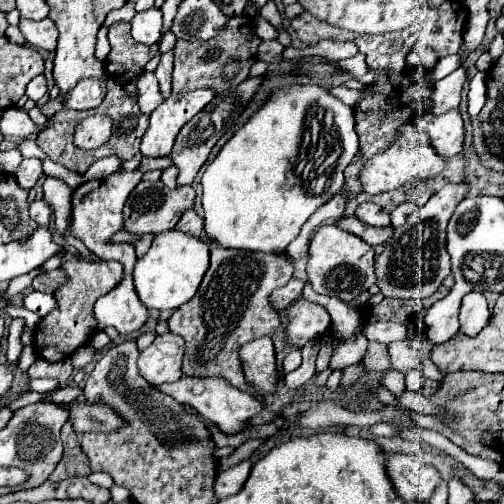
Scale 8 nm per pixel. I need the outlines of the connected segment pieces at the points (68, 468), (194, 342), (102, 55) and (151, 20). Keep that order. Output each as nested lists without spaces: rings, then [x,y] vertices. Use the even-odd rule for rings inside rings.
[[[67,422],[61,430],[61,440],[65,444],[65,452],[61,462],[57,464],[55,472],[49,476],[49,482],[61,482],[65,478],[73,478],[73,476],[89,476],[91,468],[89,468],[89,458],[87,454],[81,450],[81,442],[79,436],[73,432],[73,428],[69,426],[71,422]]]
[[[211,246],[211,264],[205,272],[205,278],[197,290],[197,294],[185,304],[179,306],[169,318],[169,332],[179,334],[185,340],[185,356],[183,356],[183,374],[185,376],[223,376],[235,388],[247,392],[251,386],[245,382],[239,362],[239,348],[245,342],[273,336],[273,332],[281,326],[279,312],[271,308],[269,296],[273,290],[285,286],[291,280],[293,262],[281,254],[265,254],[265,252],[249,252],[249,250],[231,250],[221,246]]]
[[[103,26],[101,30],[99,30],[99,34],[97,34],[97,46],[95,46],[95,56],[97,56],[97,60],[105,60],[107,58],[107,54],[109,54],[109,40],[107,40],[107,28]]]
[[[149,8],[145,12],[135,14],[135,18],[131,20],[131,36],[139,42],[139,44],[159,44],[161,40],[161,10],[159,8]]]

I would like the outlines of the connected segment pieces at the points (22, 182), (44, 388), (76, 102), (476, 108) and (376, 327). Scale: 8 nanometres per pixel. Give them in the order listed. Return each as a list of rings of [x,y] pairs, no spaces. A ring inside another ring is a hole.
[[[23,158],[23,162],[19,164],[19,168],[13,172],[17,184],[25,190],[31,190],[35,186],[35,182],[43,176],[43,168],[41,162],[37,158]]]
[[[28,379],[28,384],[33,391],[39,393],[53,392],[59,386],[57,380]]]
[[[85,78],[73,90],[65,92],[65,108],[73,110],[91,110],[97,108],[105,98],[105,82],[97,78]]]
[[[485,72],[473,74],[473,76],[469,78],[469,106],[467,106],[467,114],[469,114],[471,118],[475,118],[475,116],[481,112],[481,108],[483,108],[483,104],[485,104],[485,100],[487,100],[485,92],[487,92]]]
[[[373,322],[373,324],[365,324],[363,332],[369,340],[381,342],[385,346],[389,346],[395,340],[405,340],[407,338],[407,328],[403,324],[397,322]]]

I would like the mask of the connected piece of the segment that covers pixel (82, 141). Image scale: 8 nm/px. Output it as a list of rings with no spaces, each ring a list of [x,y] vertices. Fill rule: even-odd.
[[[93,114],[77,124],[73,144],[81,150],[93,150],[103,146],[103,142],[109,142],[111,134],[113,134],[111,118],[105,114]]]

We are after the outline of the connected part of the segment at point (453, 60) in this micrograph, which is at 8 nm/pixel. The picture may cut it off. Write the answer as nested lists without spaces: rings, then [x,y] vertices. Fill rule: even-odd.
[[[457,54],[447,56],[447,58],[439,58],[437,66],[435,66],[435,68],[433,68],[433,72],[431,72],[431,80],[433,80],[433,82],[437,82],[437,80],[445,78],[447,74],[451,74],[451,72],[453,72],[453,70],[457,70],[457,68],[459,68],[459,56],[457,56]]]

